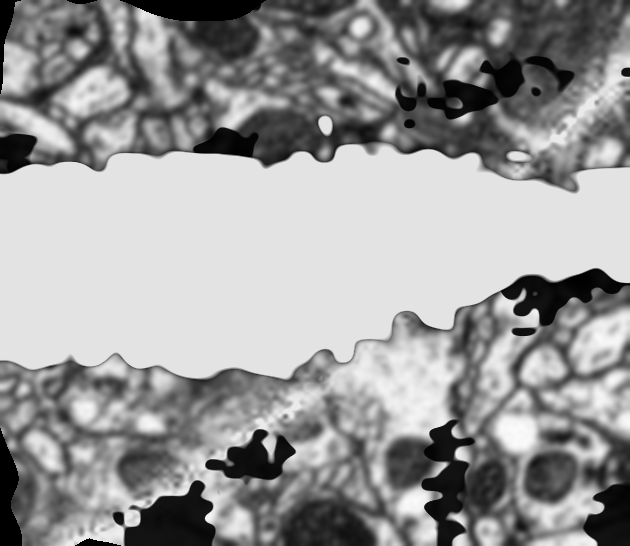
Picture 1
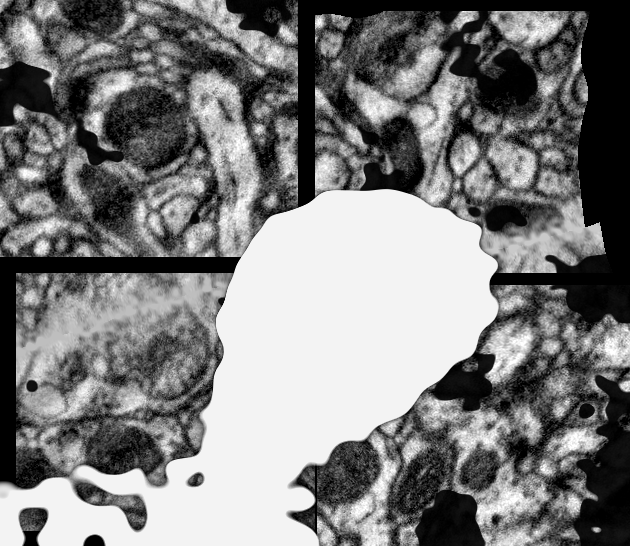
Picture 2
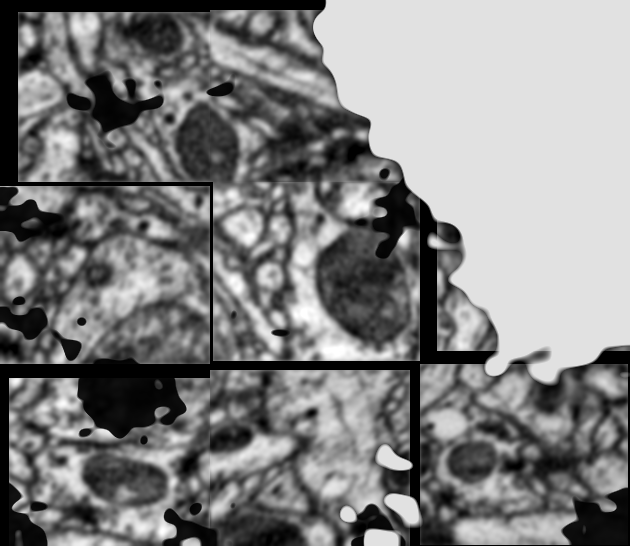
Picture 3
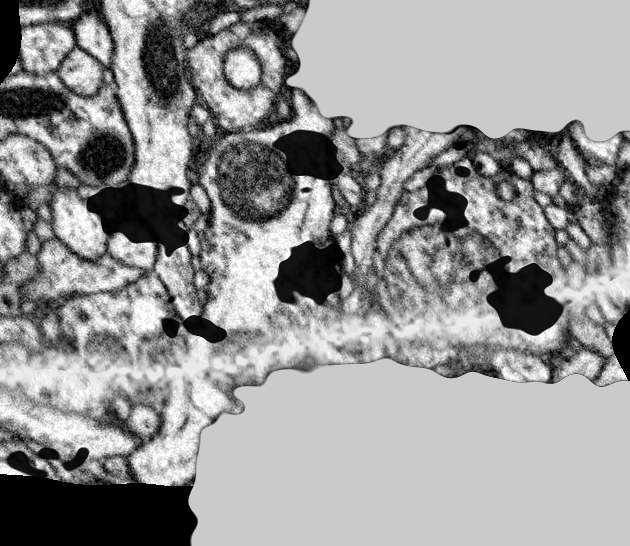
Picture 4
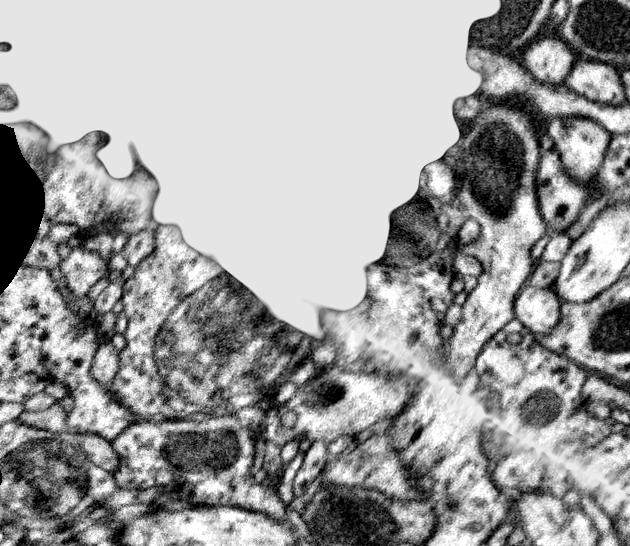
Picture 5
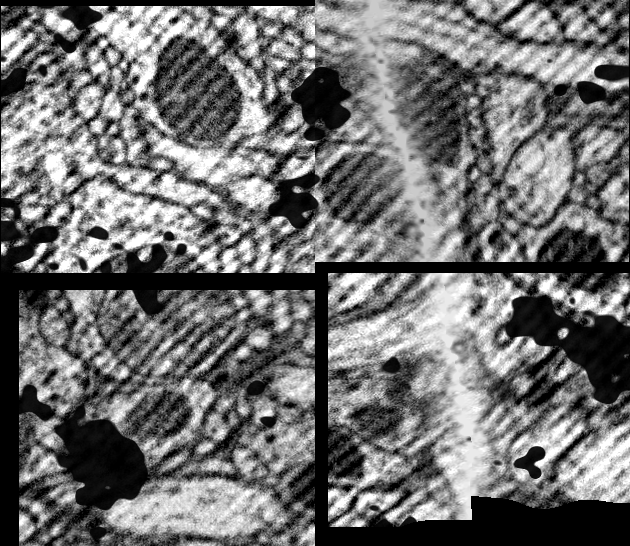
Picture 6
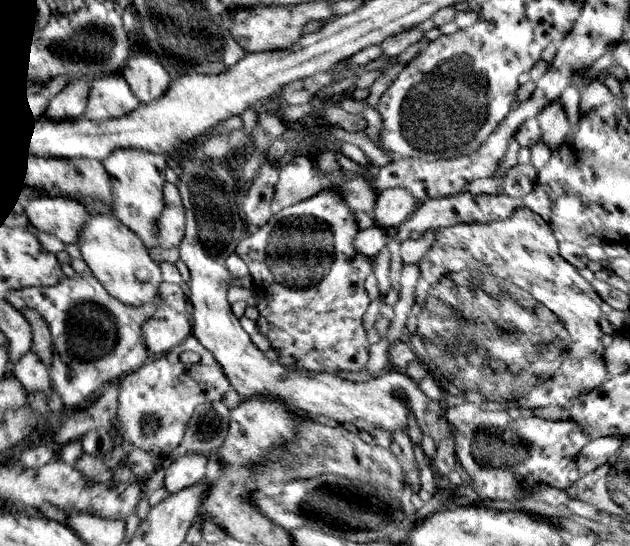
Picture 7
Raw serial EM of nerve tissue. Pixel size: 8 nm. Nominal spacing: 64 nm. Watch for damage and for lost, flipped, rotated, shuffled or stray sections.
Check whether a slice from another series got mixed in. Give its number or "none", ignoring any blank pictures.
none

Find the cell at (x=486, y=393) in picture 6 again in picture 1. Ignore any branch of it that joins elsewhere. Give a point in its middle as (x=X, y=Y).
(x=487, y=531)

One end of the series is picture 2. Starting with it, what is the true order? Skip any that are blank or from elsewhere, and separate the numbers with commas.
2, 4, 1, 3, 5, 7, 6

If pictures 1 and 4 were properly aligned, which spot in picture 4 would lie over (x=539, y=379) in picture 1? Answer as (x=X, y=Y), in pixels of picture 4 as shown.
(x=132, y=259)

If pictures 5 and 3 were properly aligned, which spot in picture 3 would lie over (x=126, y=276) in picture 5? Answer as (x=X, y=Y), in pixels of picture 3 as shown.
(x=57, y=296)

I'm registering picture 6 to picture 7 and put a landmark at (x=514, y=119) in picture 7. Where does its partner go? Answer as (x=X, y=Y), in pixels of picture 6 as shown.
(x=125, y=99)

